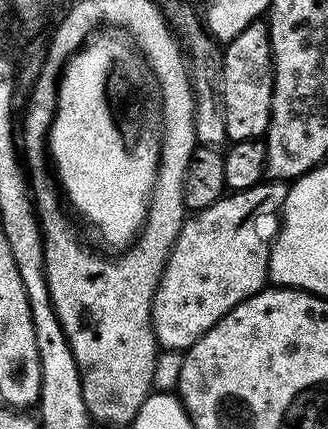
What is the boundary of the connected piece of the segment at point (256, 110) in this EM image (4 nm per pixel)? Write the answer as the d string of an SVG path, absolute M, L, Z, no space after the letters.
M262 19L254 20L223 48L223 101L228 141L266 137L271 121L275 69L271 67L271 35Z

